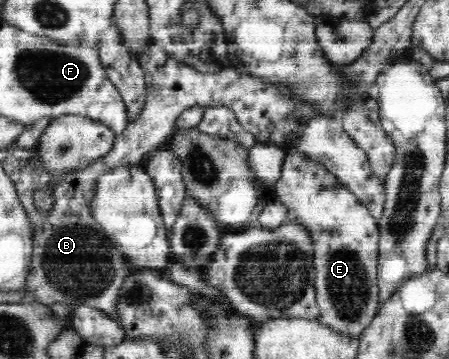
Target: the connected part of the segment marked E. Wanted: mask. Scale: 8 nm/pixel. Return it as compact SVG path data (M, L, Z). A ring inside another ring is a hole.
M286 151L280 178L275 184L274 195L288 210L287 221L303 222L311 232L315 247L315 297L319 308L318 320L338 333L359 338L368 328L381 307L378 288L379 226L357 197L338 177L324 169L318 161L312 161L306 153Z

